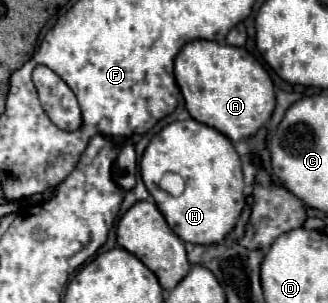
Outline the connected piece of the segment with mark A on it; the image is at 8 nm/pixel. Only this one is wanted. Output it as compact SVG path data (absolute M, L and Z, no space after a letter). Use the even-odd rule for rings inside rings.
M214 41L186 43L176 57L174 77L192 119L220 131L234 143L252 137L270 119L276 99L266 69L244 49Z

